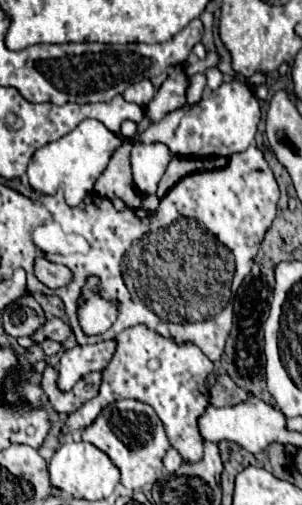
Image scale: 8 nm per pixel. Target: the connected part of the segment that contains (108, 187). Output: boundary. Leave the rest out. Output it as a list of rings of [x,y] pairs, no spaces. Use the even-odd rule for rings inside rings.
[[[126,120],[122,124],[120,134],[124,138],[124,144],[114,152],[106,170],[96,180],[96,192],[110,200],[120,198],[128,208],[140,208],[140,194],[132,186],[132,172],[130,172],[130,146],[132,144],[128,142],[128,138],[136,134],[136,122]]]

